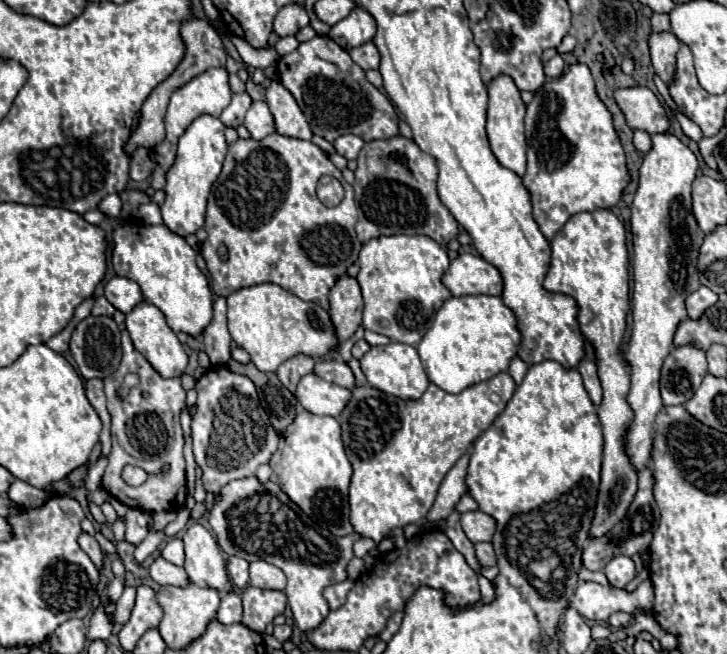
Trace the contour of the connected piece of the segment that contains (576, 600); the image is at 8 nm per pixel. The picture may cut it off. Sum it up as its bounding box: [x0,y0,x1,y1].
[572,580,654,622]

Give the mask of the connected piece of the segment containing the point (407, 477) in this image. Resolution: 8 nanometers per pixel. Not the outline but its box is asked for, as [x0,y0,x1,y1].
[338,372,514,542]

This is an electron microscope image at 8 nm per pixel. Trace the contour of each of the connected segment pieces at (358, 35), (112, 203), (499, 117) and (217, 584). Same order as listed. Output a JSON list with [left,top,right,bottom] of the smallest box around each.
[[330,8,376,50],[98,194,120,216],[486,76,526,176],[182,522,232,594]]

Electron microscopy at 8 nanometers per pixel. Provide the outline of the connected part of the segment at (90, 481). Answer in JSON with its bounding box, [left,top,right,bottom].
[84,457,108,491]

